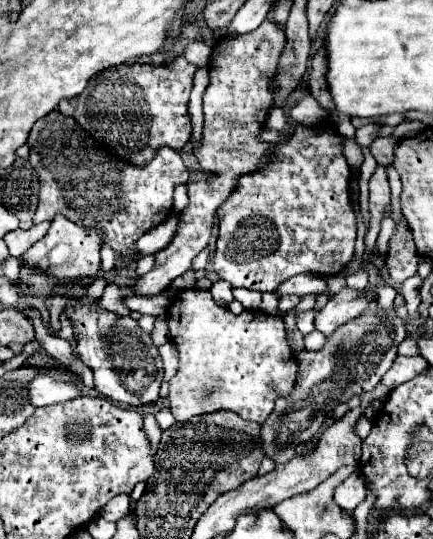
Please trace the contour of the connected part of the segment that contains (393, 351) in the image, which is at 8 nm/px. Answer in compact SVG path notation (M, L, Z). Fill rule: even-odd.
M367 308L361 316L337 328L327 338L321 350L301 350L297 354L299 378L295 390L287 396L277 398L273 414L261 426L261 444L265 456L271 458L275 464L285 464L293 456L297 456L295 448L319 434L325 418L333 412L337 404L349 402L349 398L361 396L363 392L371 392L379 384L381 376L391 368L397 356L397 346L403 340L405 324L397 316L395 308L377 308L377 314ZM339 350L341 354L337 354Z

